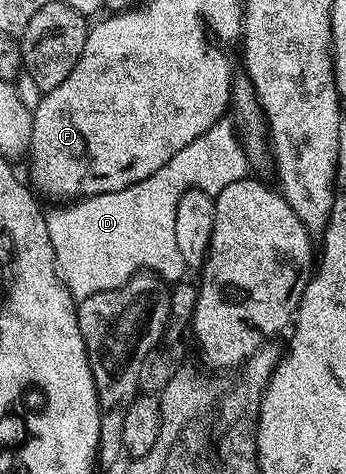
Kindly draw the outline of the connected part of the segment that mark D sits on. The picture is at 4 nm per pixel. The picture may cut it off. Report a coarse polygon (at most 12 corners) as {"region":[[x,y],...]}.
{"region":[[232,117],[122,190],[46,213],[74,300],[186,277],[175,208],[250,173]]}

